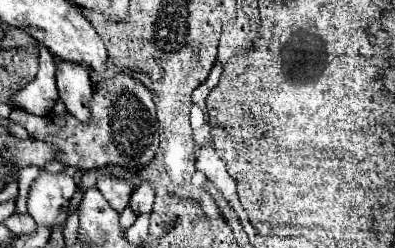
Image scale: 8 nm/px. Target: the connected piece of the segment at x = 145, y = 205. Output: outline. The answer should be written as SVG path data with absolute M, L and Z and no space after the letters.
M142 182L132 192L130 206L132 206L132 210L136 210L136 214L144 214L144 212L150 212L152 210L152 204L154 204L154 184Z

